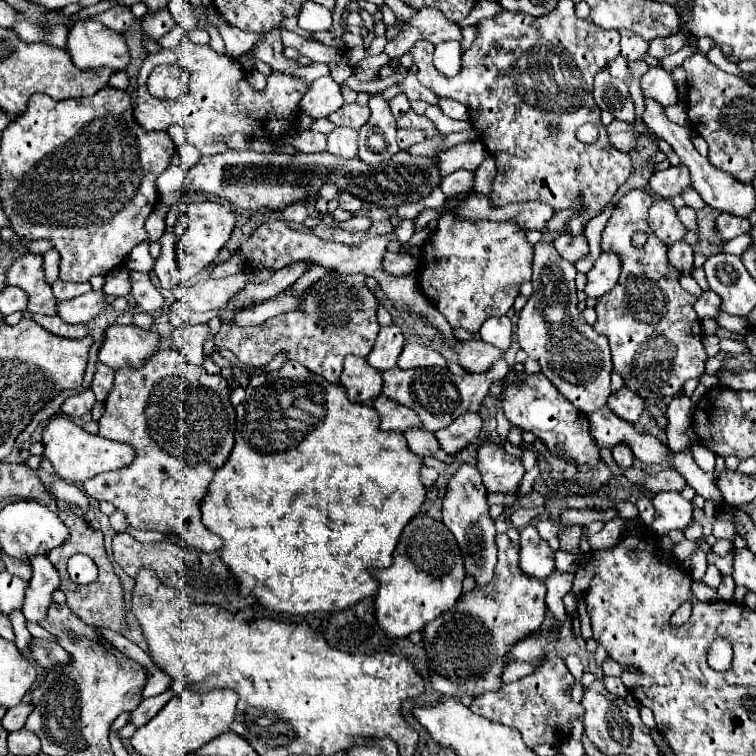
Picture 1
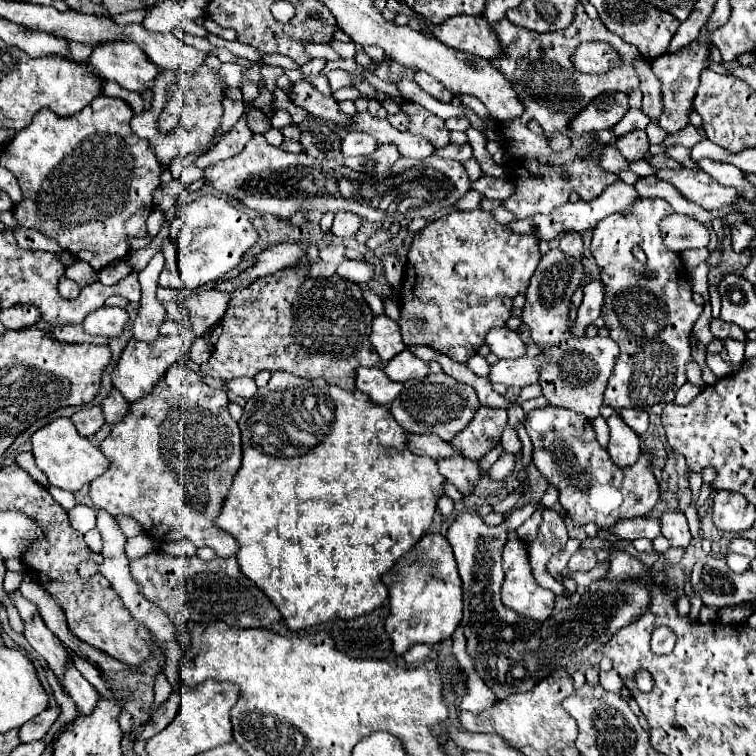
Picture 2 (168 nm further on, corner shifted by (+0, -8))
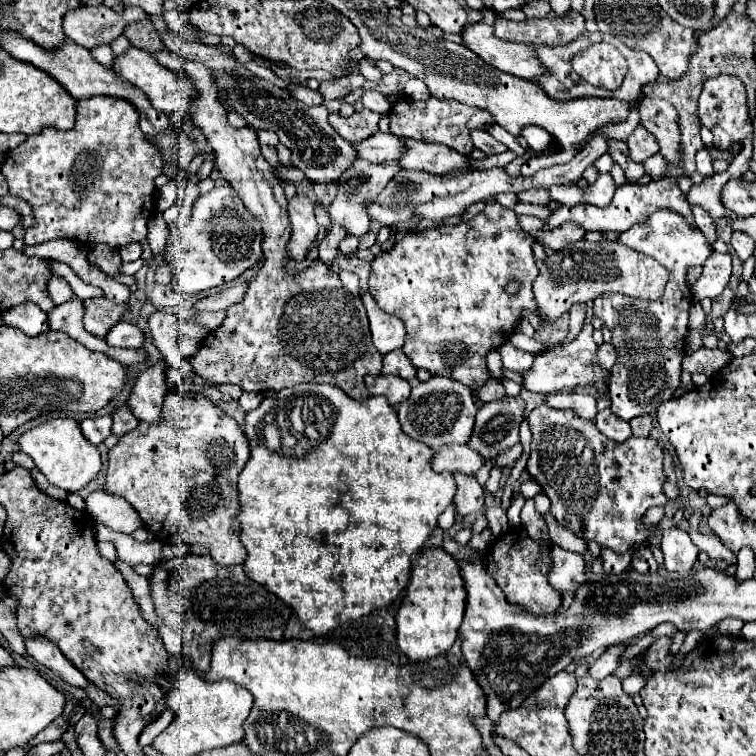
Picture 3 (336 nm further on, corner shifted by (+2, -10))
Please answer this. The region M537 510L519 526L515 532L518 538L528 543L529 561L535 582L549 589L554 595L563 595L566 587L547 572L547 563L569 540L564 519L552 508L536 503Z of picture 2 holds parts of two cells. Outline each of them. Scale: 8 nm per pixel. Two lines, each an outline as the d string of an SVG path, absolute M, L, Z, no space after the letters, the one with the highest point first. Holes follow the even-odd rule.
M536 503L537 510L534 514L526 520L526 522L519 526L515 532L518 538L523 540L525 543L530 543L534 538L536 538L538 528L540 526L540 519L542 517L543 505L541 503Z
M543 507L536 538L528 543L530 567L535 582L554 595L563 595L566 589L563 582L547 572L549 560L564 550L569 540L563 522L564 519L555 510Z

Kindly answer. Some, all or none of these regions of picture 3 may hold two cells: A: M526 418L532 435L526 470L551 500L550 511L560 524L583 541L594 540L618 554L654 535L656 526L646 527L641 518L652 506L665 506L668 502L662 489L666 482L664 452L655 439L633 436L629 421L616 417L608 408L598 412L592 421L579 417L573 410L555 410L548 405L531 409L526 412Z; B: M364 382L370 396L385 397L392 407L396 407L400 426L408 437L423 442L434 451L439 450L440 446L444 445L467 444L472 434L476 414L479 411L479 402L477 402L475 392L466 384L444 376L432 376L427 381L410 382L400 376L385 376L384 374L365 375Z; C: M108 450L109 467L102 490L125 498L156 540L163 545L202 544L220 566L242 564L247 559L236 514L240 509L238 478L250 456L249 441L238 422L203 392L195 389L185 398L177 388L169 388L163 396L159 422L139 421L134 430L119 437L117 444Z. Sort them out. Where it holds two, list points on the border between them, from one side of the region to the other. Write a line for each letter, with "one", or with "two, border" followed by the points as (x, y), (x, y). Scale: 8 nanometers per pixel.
A: two, border (593, 420), (596, 429), (600, 433), (618, 444), (632, 435)
B: two, border (413, 382), (407, 396), (395, 406)
C: one

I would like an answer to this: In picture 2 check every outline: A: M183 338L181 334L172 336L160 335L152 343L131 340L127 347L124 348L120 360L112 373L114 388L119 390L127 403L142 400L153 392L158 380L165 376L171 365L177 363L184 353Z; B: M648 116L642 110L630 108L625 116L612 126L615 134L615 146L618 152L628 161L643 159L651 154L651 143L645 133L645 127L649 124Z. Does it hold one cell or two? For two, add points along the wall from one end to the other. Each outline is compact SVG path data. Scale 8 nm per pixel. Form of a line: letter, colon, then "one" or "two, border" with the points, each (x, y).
A: one
B: two, border (644, 130), (636, 129), (629, 131), (617, 139)

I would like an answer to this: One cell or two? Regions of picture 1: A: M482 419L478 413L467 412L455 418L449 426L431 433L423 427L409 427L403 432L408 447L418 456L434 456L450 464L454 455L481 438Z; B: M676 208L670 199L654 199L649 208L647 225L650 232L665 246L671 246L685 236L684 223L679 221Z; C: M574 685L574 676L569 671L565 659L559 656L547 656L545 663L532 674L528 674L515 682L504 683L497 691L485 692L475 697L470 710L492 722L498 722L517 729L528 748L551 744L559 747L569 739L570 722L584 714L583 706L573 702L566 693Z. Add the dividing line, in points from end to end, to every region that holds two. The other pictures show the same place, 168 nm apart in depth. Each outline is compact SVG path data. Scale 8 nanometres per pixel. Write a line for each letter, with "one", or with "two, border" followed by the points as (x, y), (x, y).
A: two, border (434, 433), (439, 447), (452, 456)
B: one
C: one

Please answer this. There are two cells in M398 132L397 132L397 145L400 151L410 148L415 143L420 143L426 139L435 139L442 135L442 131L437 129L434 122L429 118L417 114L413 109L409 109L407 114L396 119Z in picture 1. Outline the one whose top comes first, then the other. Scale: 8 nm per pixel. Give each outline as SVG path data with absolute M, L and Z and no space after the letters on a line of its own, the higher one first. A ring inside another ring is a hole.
M409 109L407 114L401 116L401 118L396 119L397 127L402 129L416 129L424 133L426 139L435 139L436 137L442 135L442 131L437 129L434 122L429 120L429 118L417 114L413 109Z
M399 128L397 132L397 145L399 145L400 151L410 148L415 143L420 143L424 140L424 133L416 129L402 129Z

